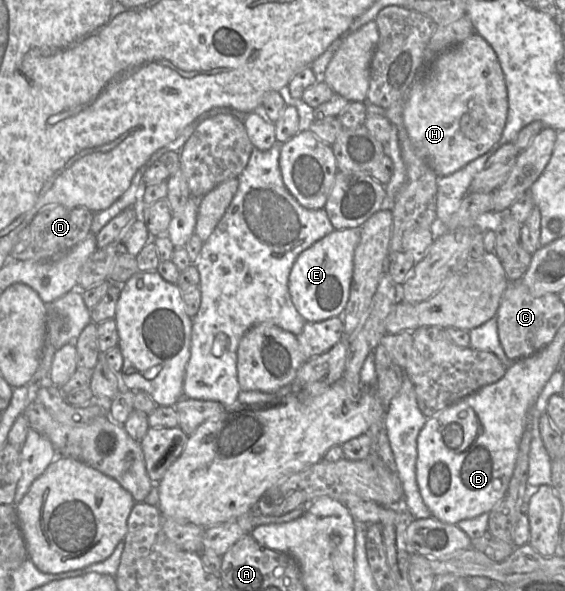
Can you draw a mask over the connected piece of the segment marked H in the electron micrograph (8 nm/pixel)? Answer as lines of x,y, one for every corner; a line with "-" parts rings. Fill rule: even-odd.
474,32
472,35
453,48
444,51
427,65
423,64
423,67
420,68
418,75
415,77
407,92
403,110
404,125
407,129
410,139
412,140
419,154
427,161
429,166
433,169
438,177
450,175
464,167
469,162
487,153
500,140
506,124
507,115
507,87
500,62
491,45
477,32

